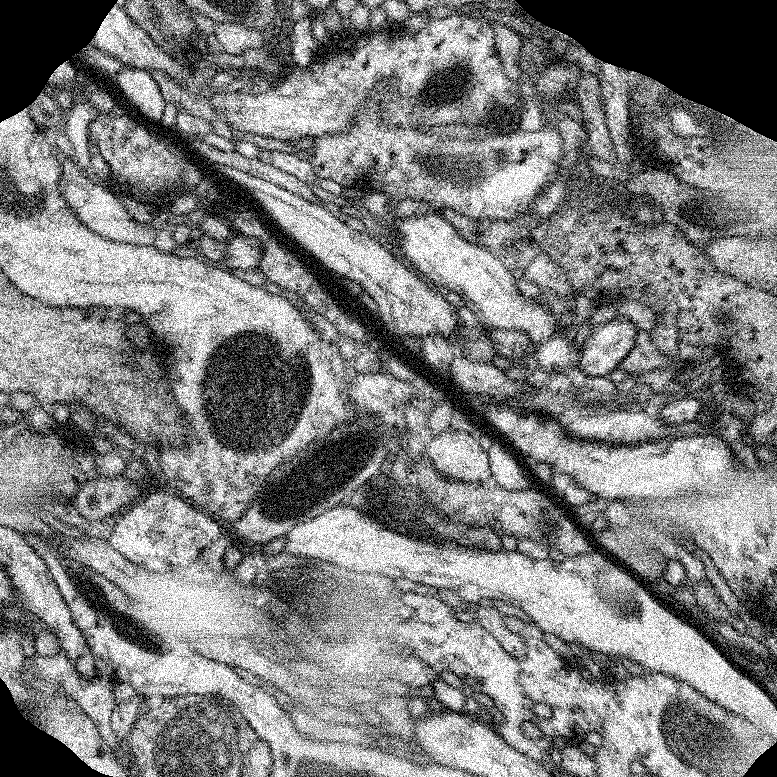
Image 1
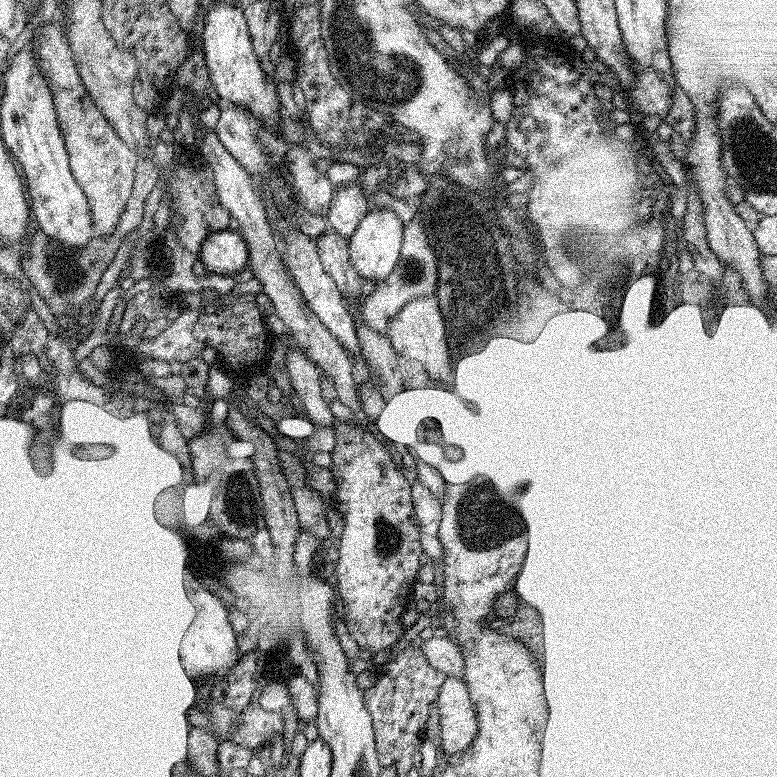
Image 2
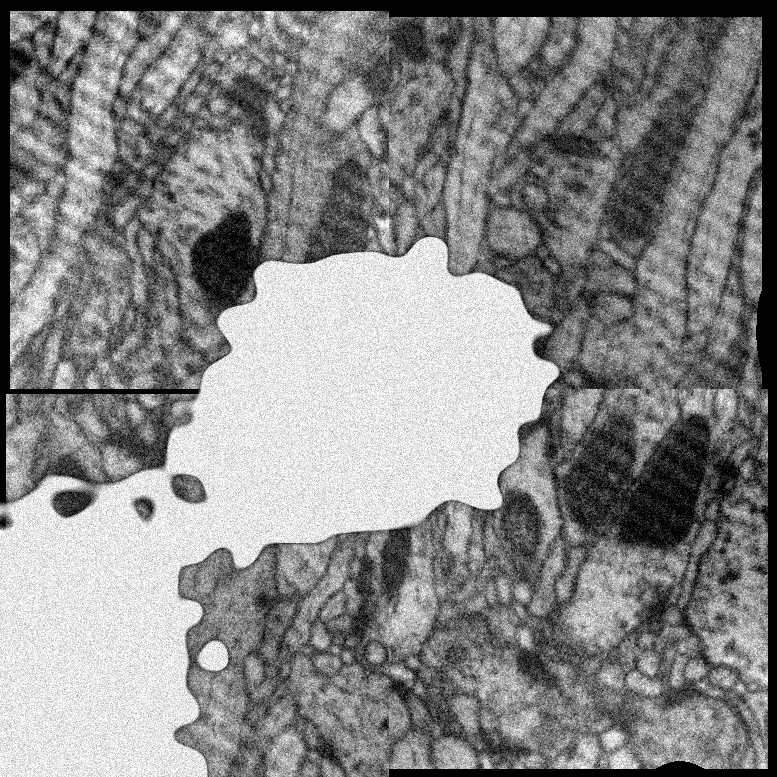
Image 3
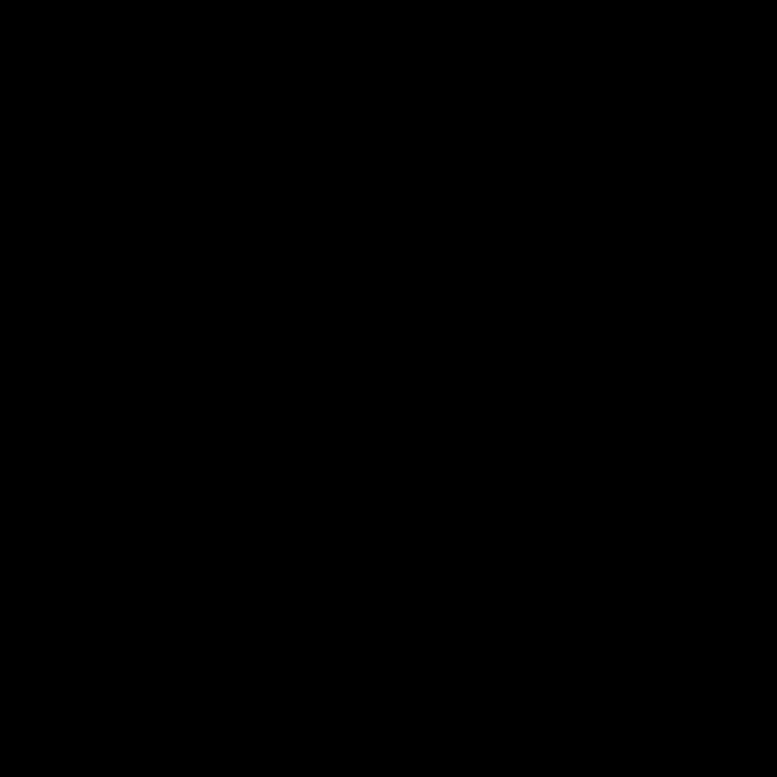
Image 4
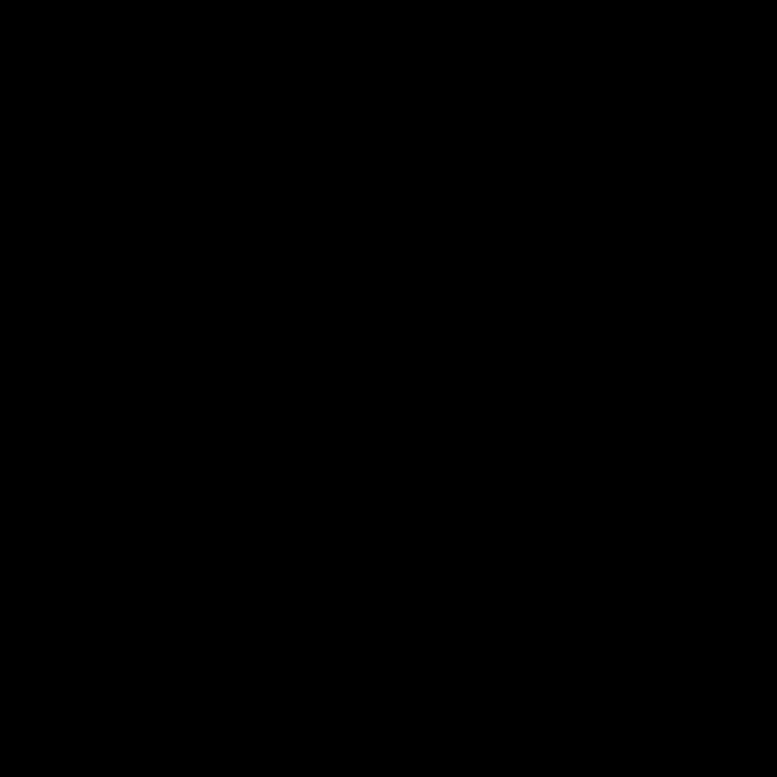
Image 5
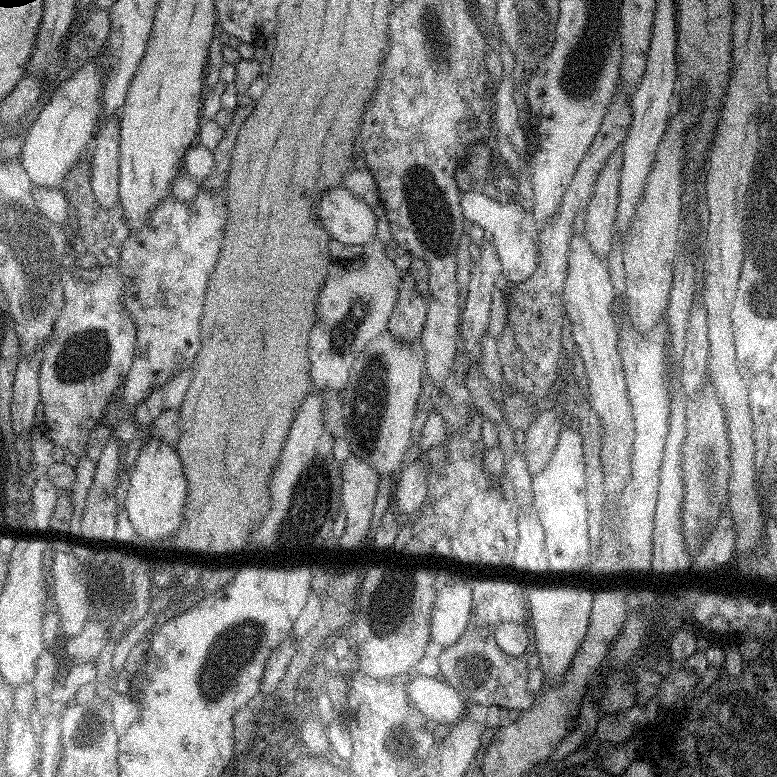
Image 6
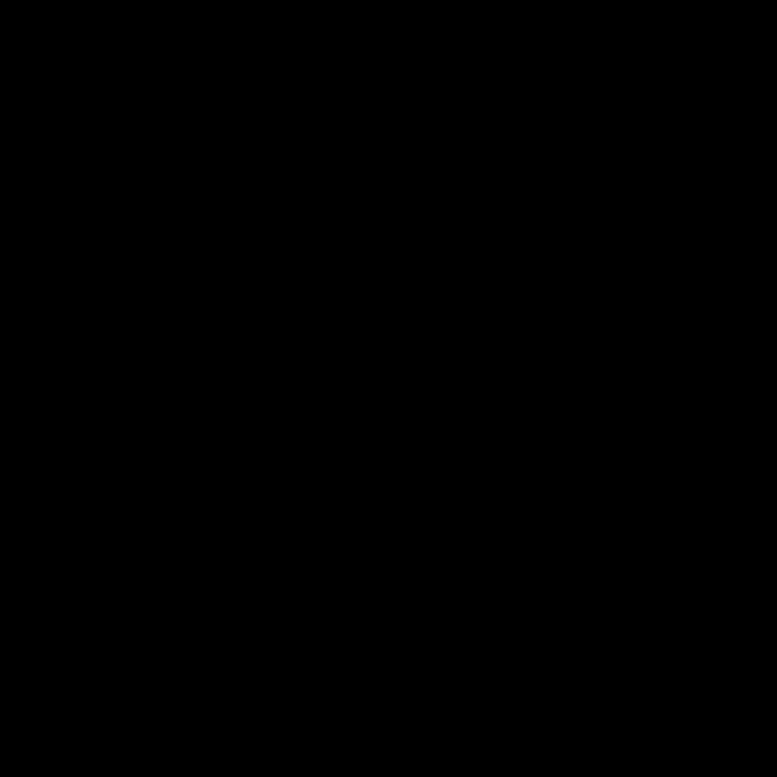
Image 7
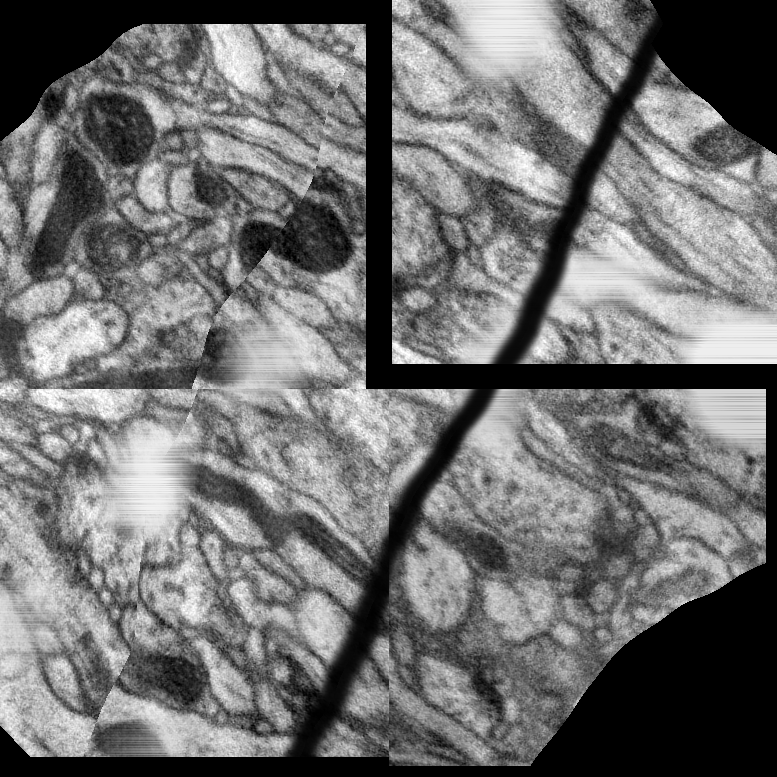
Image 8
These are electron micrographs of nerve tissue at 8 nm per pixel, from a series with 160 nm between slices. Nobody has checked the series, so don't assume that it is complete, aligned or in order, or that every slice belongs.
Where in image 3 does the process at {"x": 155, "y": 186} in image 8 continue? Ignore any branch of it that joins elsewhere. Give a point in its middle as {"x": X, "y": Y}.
{"x": 455, "y": 760}

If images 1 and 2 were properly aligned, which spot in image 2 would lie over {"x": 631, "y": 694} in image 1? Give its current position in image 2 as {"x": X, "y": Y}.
{"x": 469, "y": 25}

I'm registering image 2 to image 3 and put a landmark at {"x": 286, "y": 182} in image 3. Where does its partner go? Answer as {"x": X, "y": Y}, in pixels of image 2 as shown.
{"x": 507, "y": 169}

